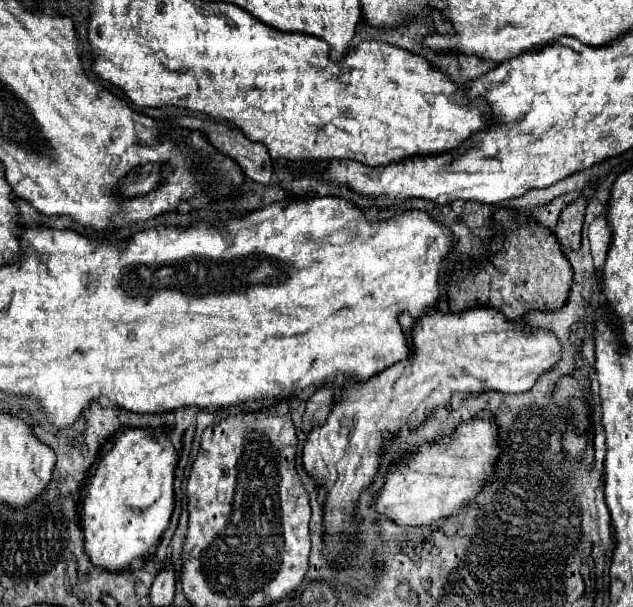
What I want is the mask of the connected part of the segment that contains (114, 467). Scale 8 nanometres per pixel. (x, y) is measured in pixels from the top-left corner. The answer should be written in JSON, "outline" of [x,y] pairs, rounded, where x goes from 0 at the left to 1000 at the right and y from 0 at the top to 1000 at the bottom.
{"outline":[[[194,707],[185,713],[179,740],[153,763],[153,776],[137,802],[137,819],[131,825],[128,868],[134,881],[134,911],[150,934],[166,941],[194,941],[216,921],[226,921],[254,888],[258,875],[267,868],[273,845],[273,789],[276,789],[280,746],[261,713],[245,713],[242,707]]]}

